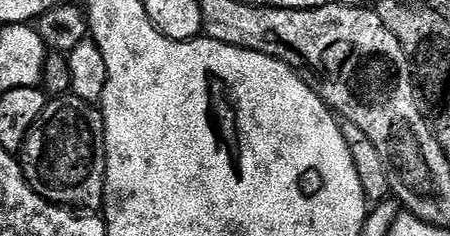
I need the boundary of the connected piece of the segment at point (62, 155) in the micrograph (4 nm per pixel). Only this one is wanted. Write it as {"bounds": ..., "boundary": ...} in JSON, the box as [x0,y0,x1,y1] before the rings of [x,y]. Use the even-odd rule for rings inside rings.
{"bounds":[25,93,106,209],"boundary":[[[65,93],[59,99],[51,98],[42,110],[41,117],[26,134],[25,147],[25,170],[32,179],[34,174],[33,182],[43,196],[53,197],[59,204],[74,209],[98,209],[103,206],[106,148],[102,145],[101,118],[91,104],[71,93]]]}

